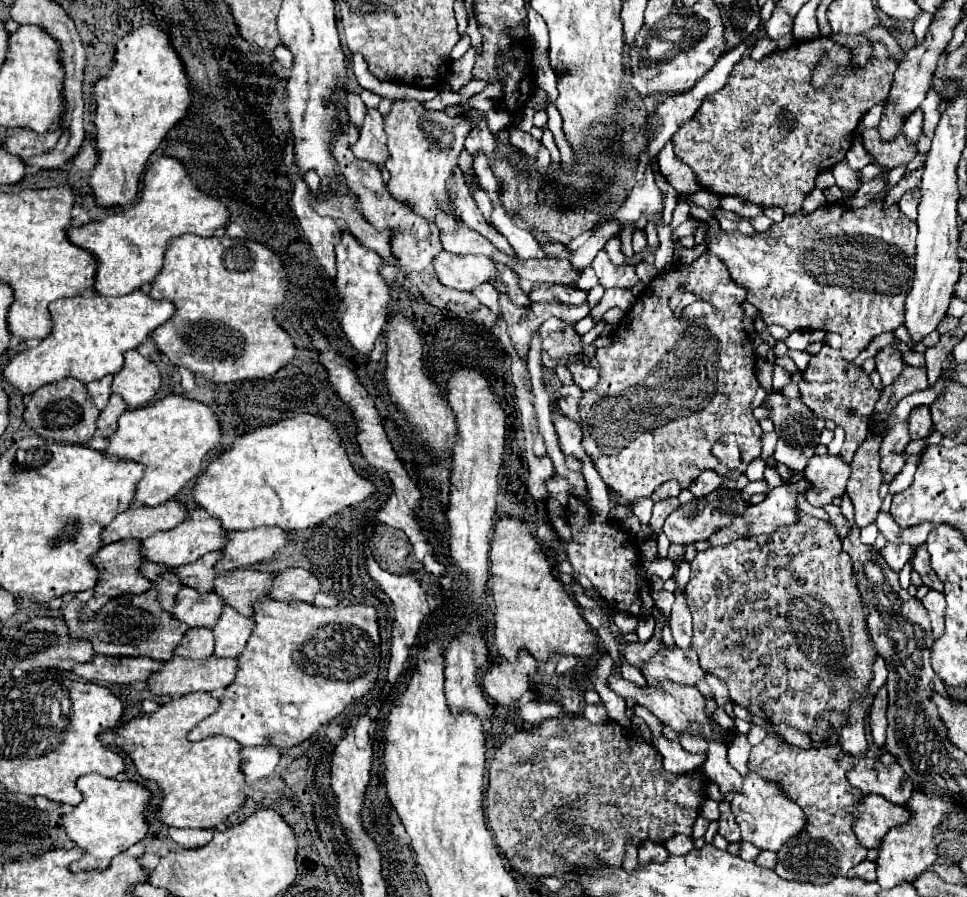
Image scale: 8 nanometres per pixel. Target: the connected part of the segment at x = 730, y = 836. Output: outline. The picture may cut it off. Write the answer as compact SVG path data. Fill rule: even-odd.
M721 801L721 803L719 803L719 809L721 809L719 835L723 835L729 843L731 843L731 841L739 841L739 839L741 839L741 831L739 831L739 825L737 825L737 821L735 821L735 815L733 815L733 811L731 811L729 801Z

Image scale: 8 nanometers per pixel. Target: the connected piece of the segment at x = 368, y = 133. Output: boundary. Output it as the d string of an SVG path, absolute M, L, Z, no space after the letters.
M377 109L367 111L365 123L361 127L361 137L353 145L353 153L357 159L365 159L375 165L383 165L387 161L387 133L383 129L383 115Z

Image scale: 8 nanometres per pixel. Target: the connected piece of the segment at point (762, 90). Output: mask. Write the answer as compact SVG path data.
M817 37L809 43L795 43L785 51L775 51L763 57L761 61L743 57L733 67L727 85L717 93L705 97L701 107L697 109L697 115L693 115L693 119L685 121L679 127L679 131L673 135L675 155L693 169L699 185L705 191L717 197L737 195L747 203L755 203L759 207L781 207L785 213L797 213L805 195L815 187L815 177L845 159L845 153L853 145L853 133L861 117L875 103L889 97L897 61L887 53L883 43L873 41L873 61L865 67L857 67L853 75L845 75L845 79L841 79L837 87L827 87L825 93L813 91L809 83L821 49L829 51L829 57L837 59L837 63L851 65L851 51L845 45L839 45L833 39L825 37Z

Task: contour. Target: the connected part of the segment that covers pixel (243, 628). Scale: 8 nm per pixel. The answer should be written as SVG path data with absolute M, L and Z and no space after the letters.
M225 607L221 619L213 627L215 631L213 653L221 657L237 659L243 653L253 629L255 629L255 621L251 617L245 617L239 611L233 611L233 607Z

